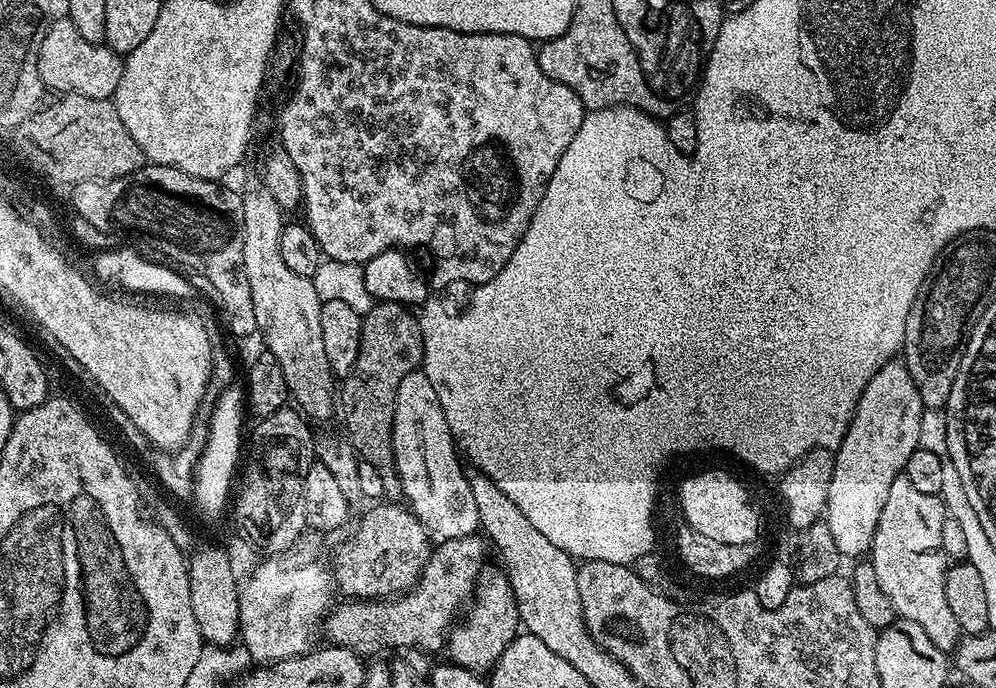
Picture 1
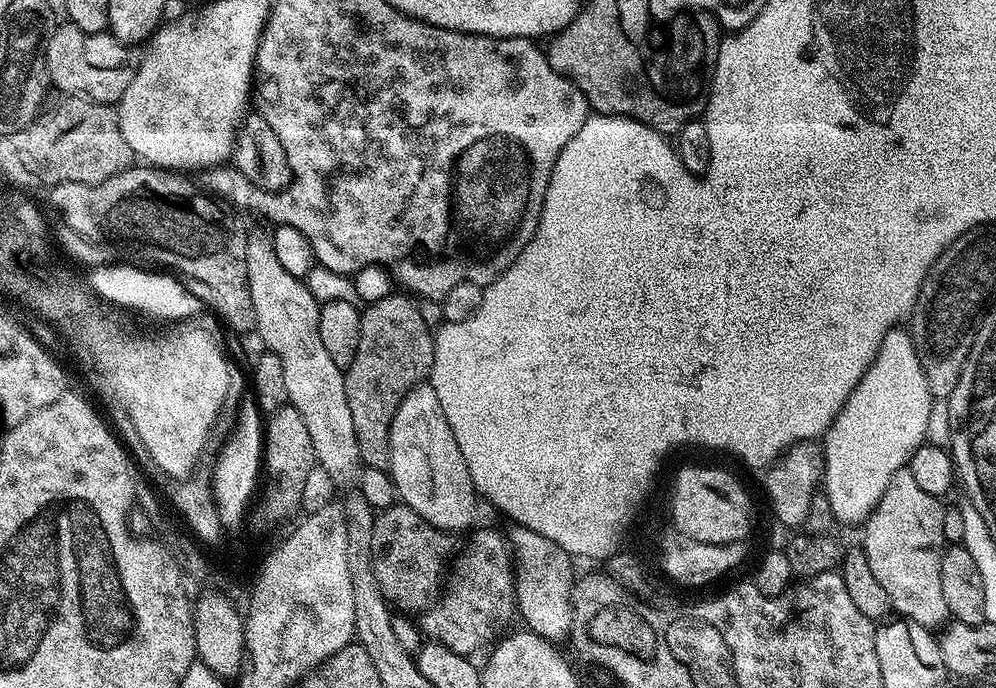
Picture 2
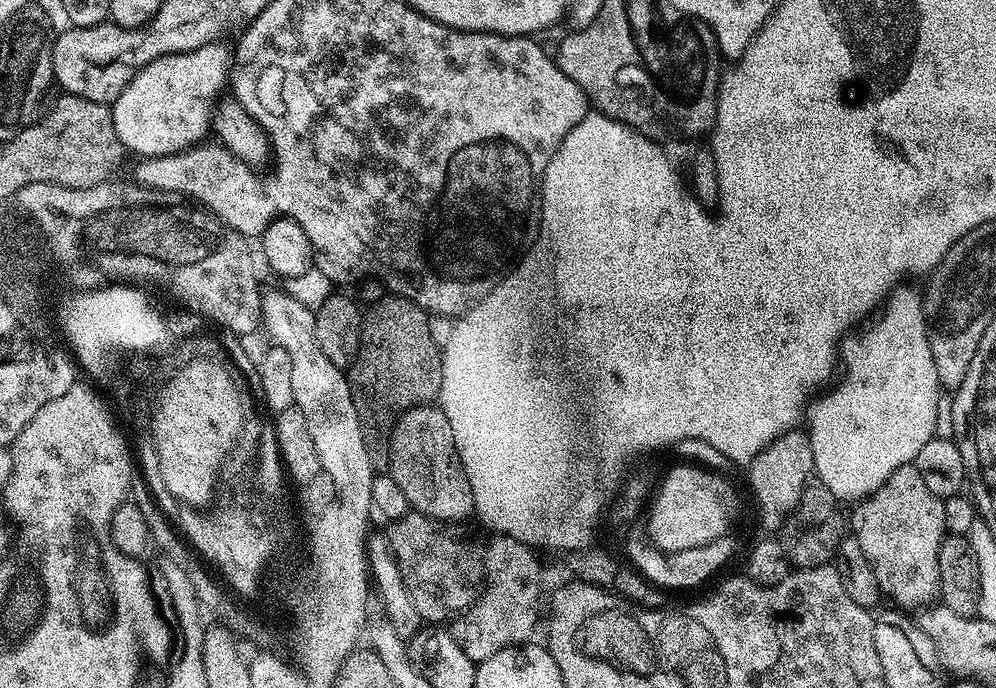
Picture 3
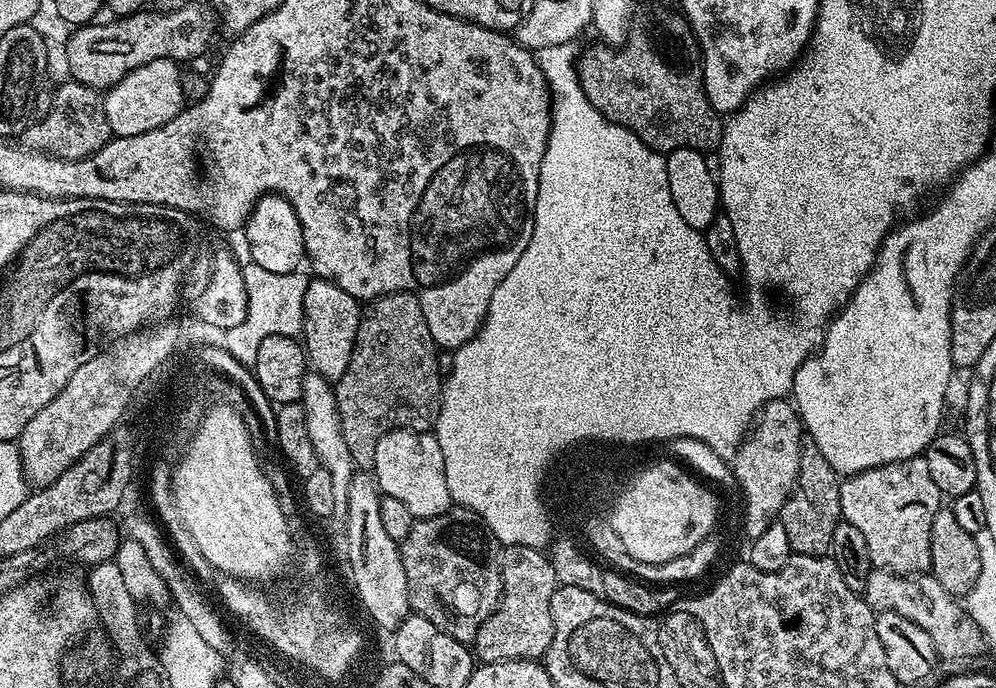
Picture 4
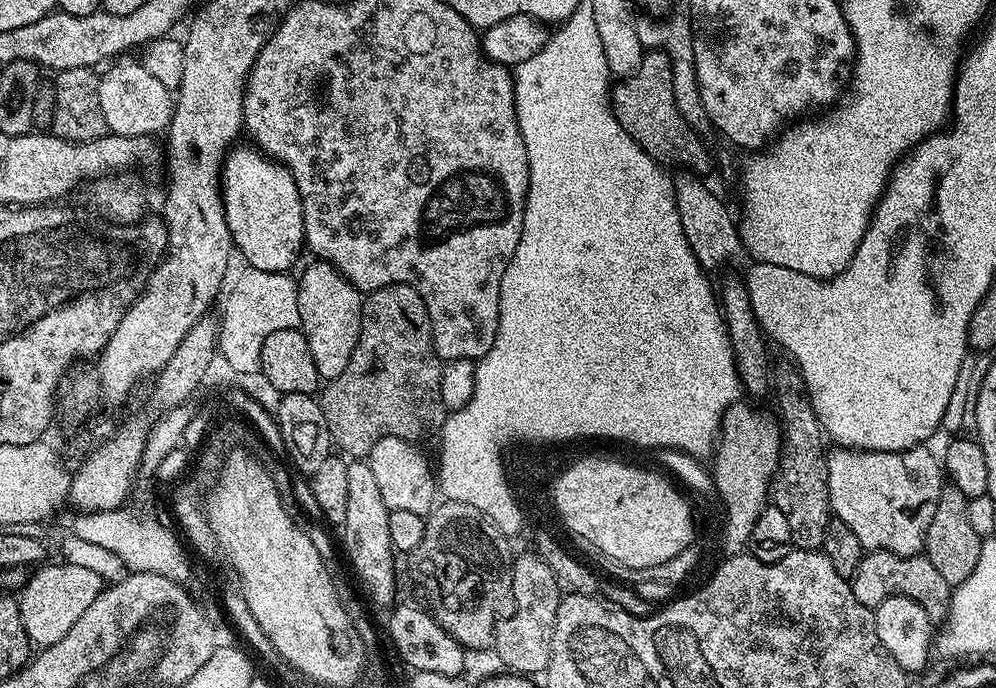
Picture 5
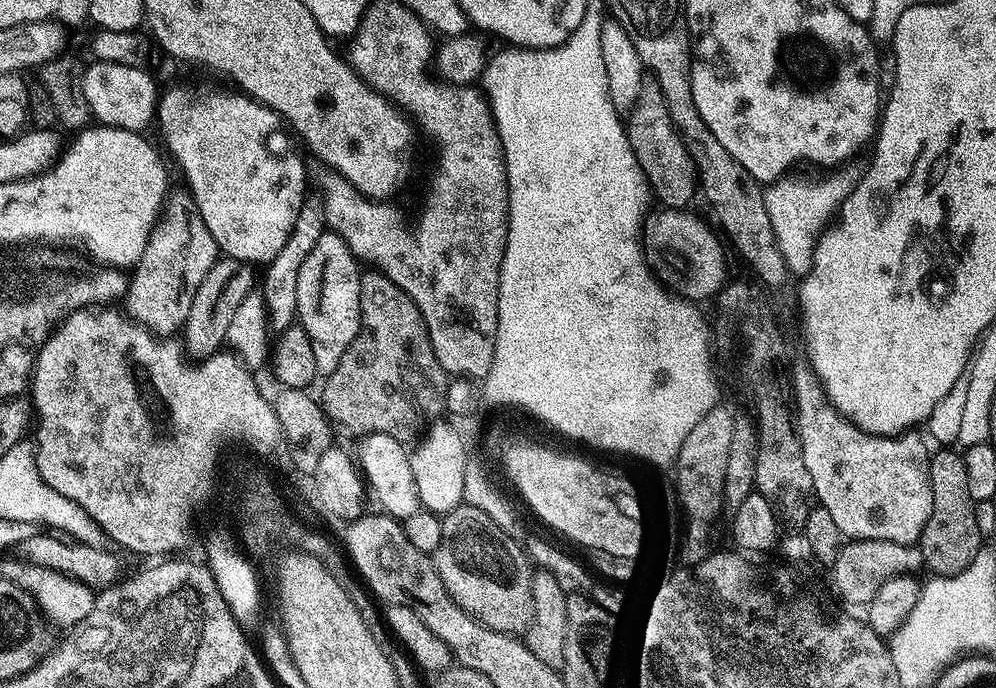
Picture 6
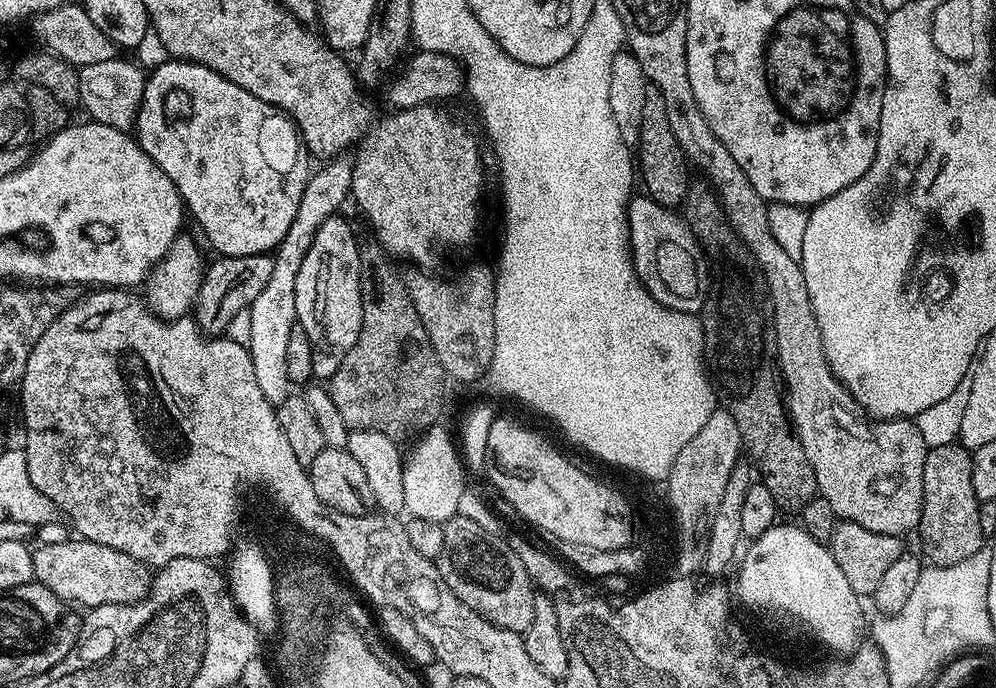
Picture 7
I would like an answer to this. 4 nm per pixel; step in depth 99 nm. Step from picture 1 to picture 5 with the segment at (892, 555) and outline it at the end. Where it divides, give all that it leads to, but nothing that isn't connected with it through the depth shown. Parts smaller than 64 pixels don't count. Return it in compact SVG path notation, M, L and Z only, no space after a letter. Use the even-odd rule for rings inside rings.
M917 446L907 448L905 452L861 452L859 448L833 447L827 453L828 458L828 501L832 503L834 516L850 526L855 537L864 550L875 550L878 552L893 552L899 556L918 556L924 552L924 539L926 530L930 530L930 522L934 522L934 510L938 510L938 498L940 491L946 487L945 477L942 475L942 464L928 446Z

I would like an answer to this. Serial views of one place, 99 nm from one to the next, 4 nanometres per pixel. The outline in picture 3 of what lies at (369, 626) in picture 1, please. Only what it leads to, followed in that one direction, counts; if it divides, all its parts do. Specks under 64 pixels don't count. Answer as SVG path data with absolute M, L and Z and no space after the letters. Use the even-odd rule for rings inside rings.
M493 535L484 554L486 583L479 600L454 624L454 635L464 646L466 658L477 662L498 650L523 646L533 639L540 620L540 560L535 551L518 538Z

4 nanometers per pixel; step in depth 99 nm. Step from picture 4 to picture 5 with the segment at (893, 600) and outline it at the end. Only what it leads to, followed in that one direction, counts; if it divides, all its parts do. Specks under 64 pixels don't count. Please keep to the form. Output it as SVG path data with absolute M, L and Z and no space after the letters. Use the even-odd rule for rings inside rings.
M869 551L862 556L856 573L851 576L850 583L854 590L854 598L858 598L862 606L874 610L879 604L886 602L886 598L905 596L917 600L930 618L942 618L948 615L948 606L953 593L946 578L938 574L934 562L930 562L924 554L899 556L893 552Z

